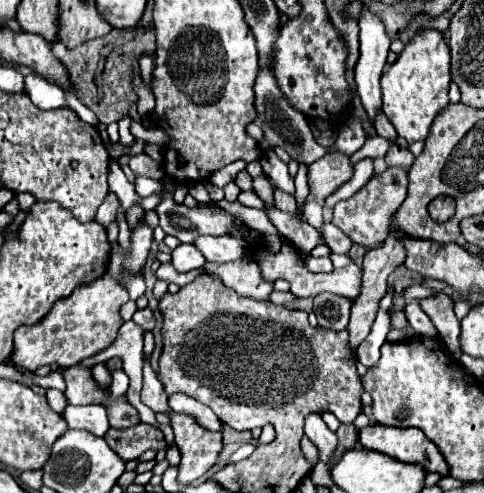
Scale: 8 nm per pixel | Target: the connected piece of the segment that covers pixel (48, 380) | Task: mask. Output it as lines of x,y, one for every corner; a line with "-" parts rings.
11,358
5,361
5,364
14,366
17,370
28,376
33,384
40,384
42,388
56,388
56,390
66,390
66,380
64,380
64,368
58,368
58,370
52,370
50,374
46,376
38,376
34,372
30,372
21,366
17,366
13,363

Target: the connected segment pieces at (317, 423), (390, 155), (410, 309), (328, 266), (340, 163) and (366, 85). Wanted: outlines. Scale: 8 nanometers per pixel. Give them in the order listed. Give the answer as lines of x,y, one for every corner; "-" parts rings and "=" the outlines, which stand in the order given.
308,414
304,432
316,444
316,448
320,450
320,460
322,462
328,462
330,454
336,448
336,434
324,424
322,416
320,414
=
394,144
394,146
390,146
390,150
386,152
384,160
386,160
386,166
388,166
388,168
396,166
396,168
402,168
404,172
408,172
408,170
412,168
414,154
412,154
408,148
400,148
400,146
=
412,300
410,304
406,304
404,308
408,322
412,326
412,330
416,332
416,336
430,336
430,338
438,338
438,328
434,326
434,322
430,320
430,316
418,306
416,300
=
311,256
310,262
308,262
308,268
316,273
329,273
334,270
334,266
329,257
315,258
=
328,150
326,156
316,160
308,168
310,196
318,202
324,202
324,198
330,196
340,184
348,182
350,176
352,176
352,164
348,162
348,156
344,158
342,152
=
366,8
360,18
360,60
356,62
356,94
360,96
370,122
382,108
380,78
386,68
386,56
390,38
384,32
384,24
376,20

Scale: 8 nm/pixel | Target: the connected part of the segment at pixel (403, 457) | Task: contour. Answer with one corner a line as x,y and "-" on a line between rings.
370,424
362,428
358,436
364,448
384,452
390,458
396,458
406,464
420,464
428,474
438,472
442,476
448,476
450,472
436,444
430,442
424,436
424,432
416,428
390,428
390,426

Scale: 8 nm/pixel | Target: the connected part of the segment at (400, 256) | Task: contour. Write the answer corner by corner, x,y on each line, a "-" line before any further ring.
390,232
390,236
386,238
386,242
382,244
382,248
372,248
366,252
364,256
364,266
362,266
362,286
360,286
360,294
352,300
352,310
350,310
350,324
348,324
348,334
350,334
350,348
358,348
360,342
368,336
376,312
378,312
378,302
382,300
382,296
386,294
388,288
388,276
390,272
400,266
404,262
404,248
400,244
400,240
394,236
394,232

